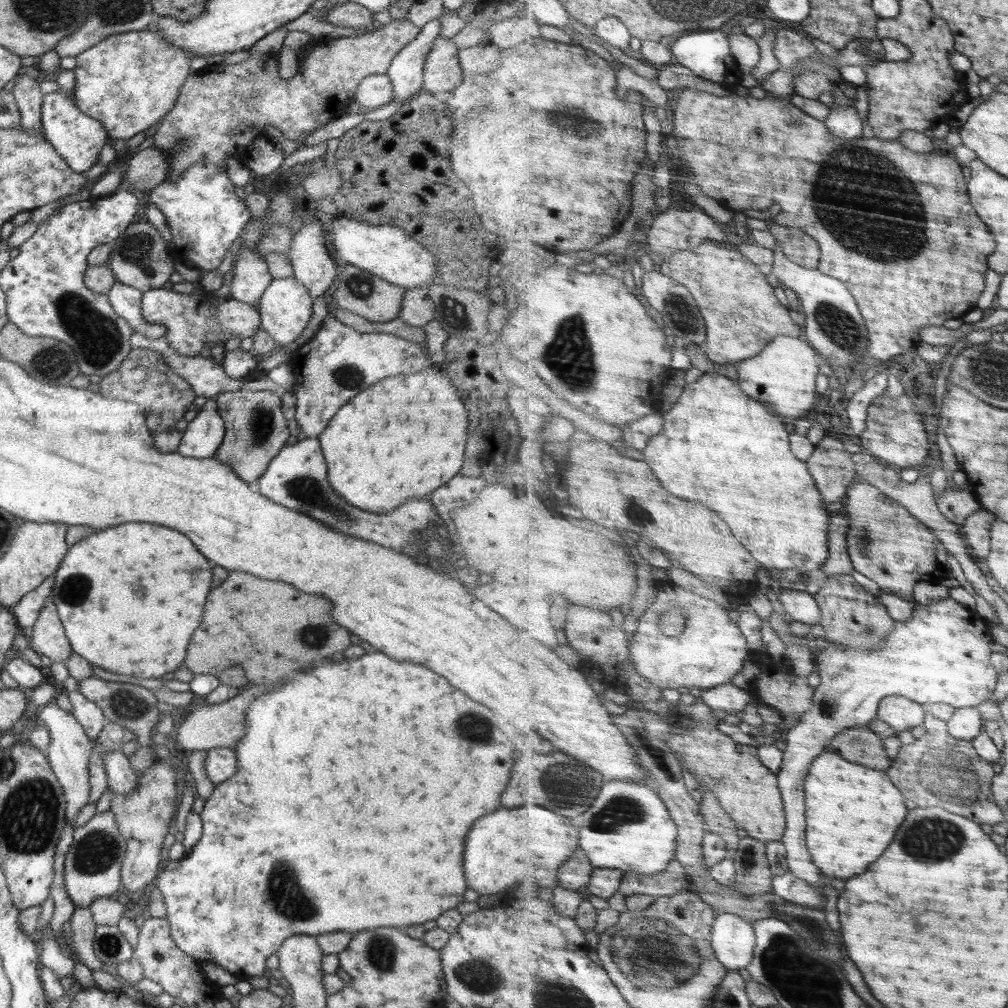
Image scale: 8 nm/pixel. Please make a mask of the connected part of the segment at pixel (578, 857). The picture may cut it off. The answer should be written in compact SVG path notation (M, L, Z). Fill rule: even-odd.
M580 847L580 849L576 850L574 858L570 858L560 868L559 886L575 891L582 890L584 886L589 888L595 870L596 866L592 862L592 859Z

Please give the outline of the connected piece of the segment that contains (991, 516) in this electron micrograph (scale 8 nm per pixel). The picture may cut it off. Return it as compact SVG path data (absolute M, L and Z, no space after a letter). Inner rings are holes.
M982 508L968 517L966 525L962 526L966 543L978 560L987 560L992 552L992 525L998 518L994 512Z

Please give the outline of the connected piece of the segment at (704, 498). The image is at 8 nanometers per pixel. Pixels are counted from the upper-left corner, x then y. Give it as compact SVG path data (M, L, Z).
M714 372L714 374L704 373L694 384L690 383L690 386L685 387L684 390L686 392L682 394L678 406L674 406L674 410L664 416L666 430L662 432L662 436L652 438L650 445L646 447L648 452L643 451L646 462L652 466L656 476L662 478L664 488L668 488L672 494L678 494L678 496L688 498L688 500L702 502L702 504L710 506L712 510L718 510L722 514L722 518L726 518L726 522L730 522L730 526L738 534L738 538L742 538L742 542L746 542L746 548L760 562L764 562L766 566L774 566L774 568L780 569L802 569L805 573L810 570L822 569L830 557L830 524L832 524L833 517L829 515L826 500L822 496L822 490L818 488L818 484L812 472L810 472L809 462L798 458L792 452L792 446L790 446L791 434L786 428L786 422L780 416L774 416L758 399L746 396L746 392L740 388L740 384L736 380L732 380L732 378L724 376L724 374L718 374L718 372Z

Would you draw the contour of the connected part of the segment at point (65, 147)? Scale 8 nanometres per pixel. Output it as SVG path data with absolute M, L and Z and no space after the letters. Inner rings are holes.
M61 70L53 77L60 89L42 96L40 106L41 121L46 140L54 146L54 150L66 161L66 164L77 173L85 173L99 162L100 151L108 139L107 129L99 120L80 111L74 101L73 70Z

